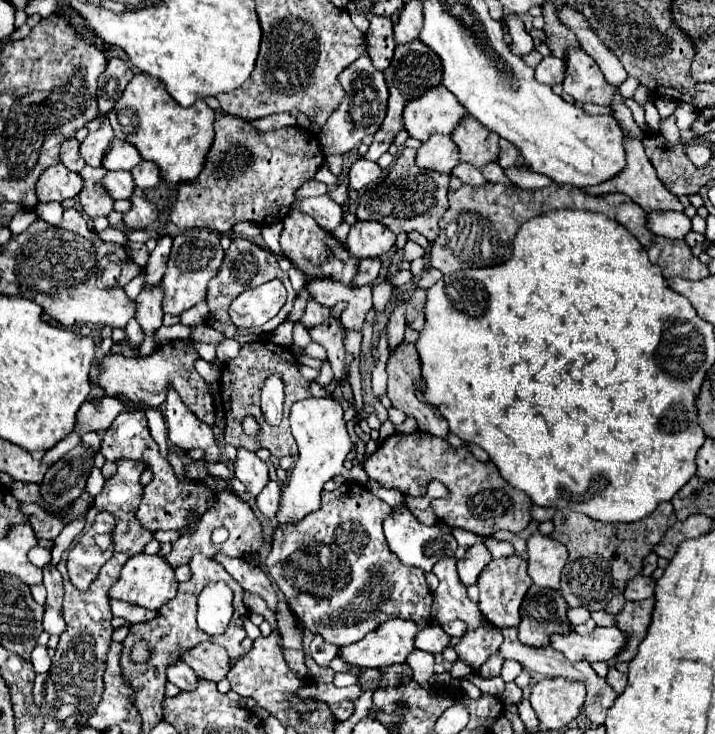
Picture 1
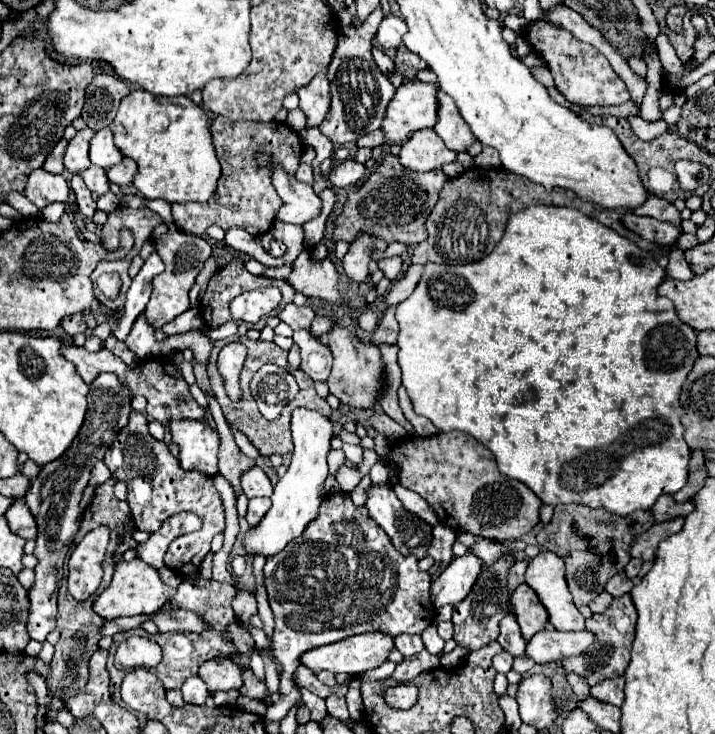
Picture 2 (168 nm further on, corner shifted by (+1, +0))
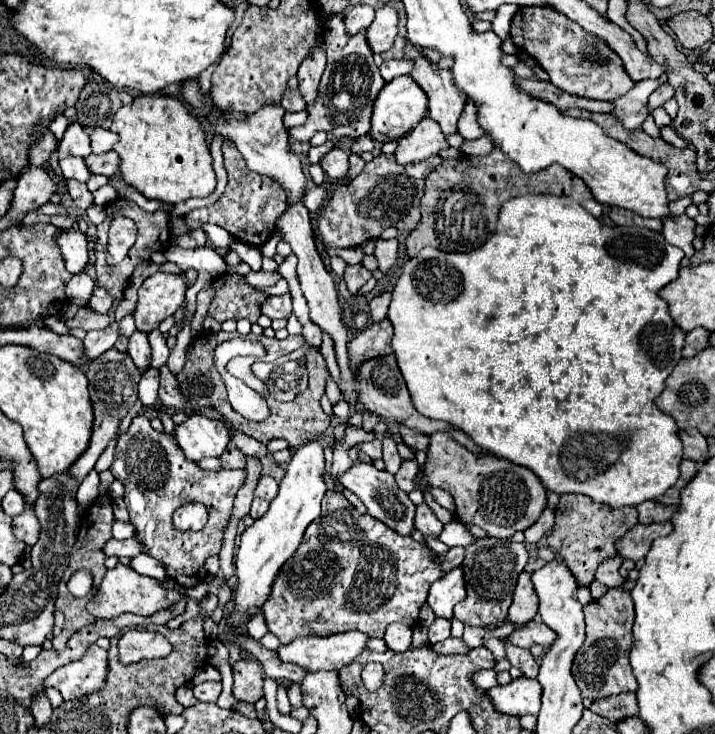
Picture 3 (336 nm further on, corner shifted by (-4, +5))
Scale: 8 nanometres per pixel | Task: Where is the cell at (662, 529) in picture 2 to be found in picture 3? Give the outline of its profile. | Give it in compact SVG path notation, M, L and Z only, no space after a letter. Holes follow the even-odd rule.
M649 523L649 525L633 525L633 529L629 529L623 539L619 539L615 543L615 551L617 555L621 555L623 559L631 559L631 561L639 561L647 555L651 543L657 537L669 535L671 533L671 523Z

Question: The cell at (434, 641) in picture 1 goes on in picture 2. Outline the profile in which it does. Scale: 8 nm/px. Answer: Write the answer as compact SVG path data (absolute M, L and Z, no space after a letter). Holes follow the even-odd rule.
M400 634L400 636L394 638L394 642L396 642L396 648L398 648L404 656L418 654L418 652L422 652L422 650L426 648L420 636L410 636L410 634Z

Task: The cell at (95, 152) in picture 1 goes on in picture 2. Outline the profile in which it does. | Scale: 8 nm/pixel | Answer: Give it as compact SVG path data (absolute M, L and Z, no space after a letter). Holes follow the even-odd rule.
M84 128L80 132L76 132L76 136L68 142L66 154L64 154L64 166L68 172L76 174L80 170L86 170L92 166L90 158L88 158L88 142L96 132L90 128Z

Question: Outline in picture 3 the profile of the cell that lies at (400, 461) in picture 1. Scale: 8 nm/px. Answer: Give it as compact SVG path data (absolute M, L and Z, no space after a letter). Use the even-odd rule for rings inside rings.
M435 433L431 437L425 479L433 487L441 487L453 495L457 515L463 523L477 525L491 537L509 539L513 533L525 531L547 507L547 489L533 471L495 455L477 457L471 451L467 453L467 449L447 433Z

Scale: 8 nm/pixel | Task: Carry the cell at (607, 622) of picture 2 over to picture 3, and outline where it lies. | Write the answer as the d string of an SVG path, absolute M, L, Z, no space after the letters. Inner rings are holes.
M609 589L607 595L603 595L597 601L591 601L589 605L583 607L585 611L585 625L587 625L587 637L583 647L577 651L575 661L573 661L573 677L577 681L577 687L581 689L581 697L585 699L603 699L603 697L611 697L611 695L619 695L623 691L635 691L637 689L637 681L633 675L633 669L629 665L629 651L633 645L633 599L629 595L629 591L625 589Z

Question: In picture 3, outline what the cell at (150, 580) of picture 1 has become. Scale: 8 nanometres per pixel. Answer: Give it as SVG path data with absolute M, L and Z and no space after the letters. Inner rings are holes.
M117 565L115 569L109 569L107 575L103 577L103 583L97 589L95 597L87 603L87 611L93 617L101 617L101 619L115 619L121 613L135 613L135 615L151 617L161 609L169 609L179 599L181 597L169 597L169 591L163 589L157 579L139 575L133 569L129 569L127 565Z

